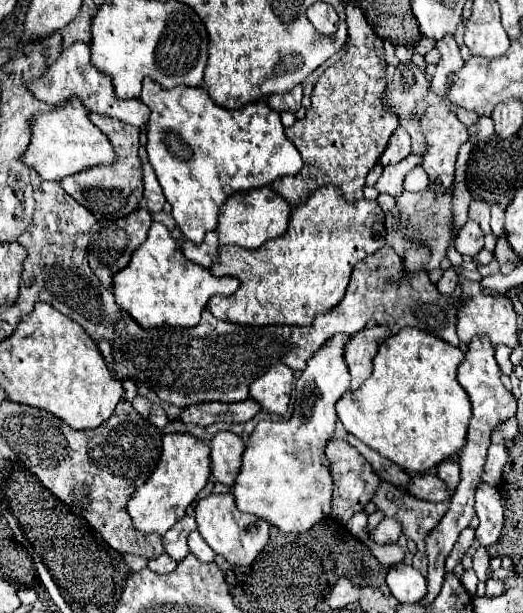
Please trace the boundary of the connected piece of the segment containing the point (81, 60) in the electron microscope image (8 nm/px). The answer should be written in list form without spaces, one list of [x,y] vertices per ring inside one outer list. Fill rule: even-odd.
[[[80,42],[66,48],[62,52],[62,56],[56,60],[56,64],[50,66],[50,72],[46,72],[46,76],[42,80],[30,82],[30,90],[38,96],[38,100],[42,100],[46,104],[54,104],[54,106],[66,106],[70,102],[70,96],[82,98],[82,102],[86,104],[86,108],[90,108],[90,112],[118,118],[132,126],[144,126],[150,120],[150,108],[142,100],[138,100],[138,98],[120,100],[114,96],[110,78],[106,74],[100,74],[90,62],[90,46],[80,44]]]

